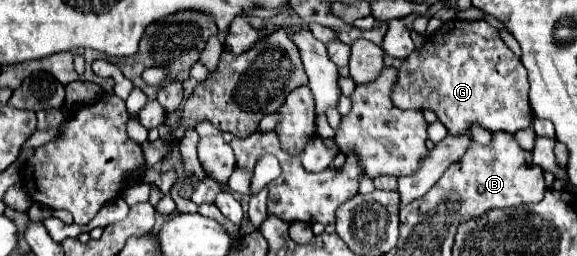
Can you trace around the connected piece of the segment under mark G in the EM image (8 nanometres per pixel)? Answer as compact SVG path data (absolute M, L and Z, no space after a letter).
M451 19L445 21L441 29L433 33L433 37L427 37L421 49L415 49L411 55L405 57L403 65L399 67L397 83L393 87L393 105L403 111L431 109L453 137L469 133L473 125L479 125L491 133L495 131L517 133L529 127L533 119L527 93L529 93L527 71L523 63L513 55L513 51L503 43L497 29L493 29L485 21Z

